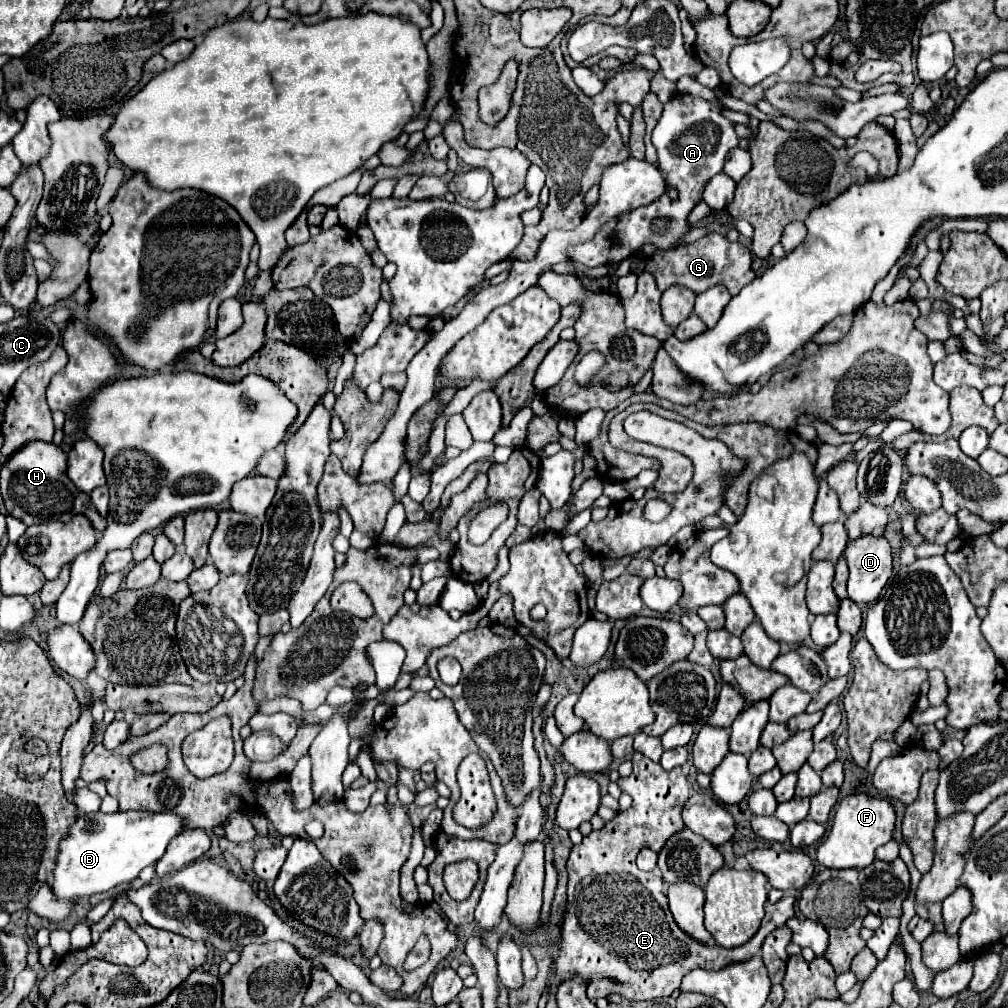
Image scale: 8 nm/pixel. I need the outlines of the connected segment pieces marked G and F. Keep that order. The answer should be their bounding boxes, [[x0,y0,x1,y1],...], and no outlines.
[[647,232,755,296],[817,792,895,870]]

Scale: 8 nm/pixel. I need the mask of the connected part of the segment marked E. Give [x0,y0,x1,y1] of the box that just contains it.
[555,752,795,1000]

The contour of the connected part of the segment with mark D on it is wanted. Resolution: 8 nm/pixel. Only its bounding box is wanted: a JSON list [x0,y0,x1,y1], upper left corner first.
[843,536,893,608]

